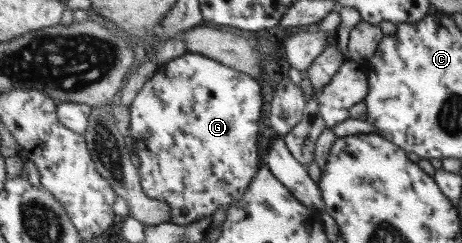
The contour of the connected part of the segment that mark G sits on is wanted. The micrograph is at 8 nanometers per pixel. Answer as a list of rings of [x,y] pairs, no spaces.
[[[196,52],[184,53],[182,56],[162,64],[156,75],[144,84],[134,103],[130,106],[130,136],[134,141],[134,153],[140,159],[139,171],[142,187],[146,195],[158,198],[158,200],[164,200],[164,202],[170,204],[170,208],[172,208],[170,221],[185,226],[202,221],[202,218],[210,217],[219,207],[226,209],[228,212],[232,205],[240,202],[244,192],[249,189],[250,184],[257,177],[258,170],[264,165],[260,161],[260,157],[258,157],[258,133],[260,133],[258,129],[260,129],[260,118],[263,116],[262,107],[264,107],[262,87],[260,87],[260,83],[256,81],[256,78],[246,74],[246,72],[220,63],[218,60],[210,58],[210,56]]]

